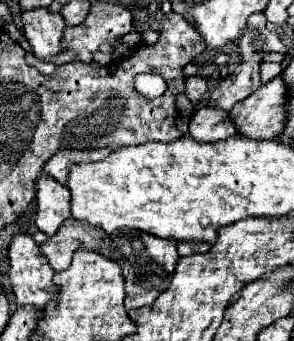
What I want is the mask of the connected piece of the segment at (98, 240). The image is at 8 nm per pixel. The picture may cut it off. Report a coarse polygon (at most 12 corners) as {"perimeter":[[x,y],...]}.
{"perimeter":[[66,219],[40,245],[54,271],[80,247],[118,261],[126,309],[154,303],[176,241]]}

